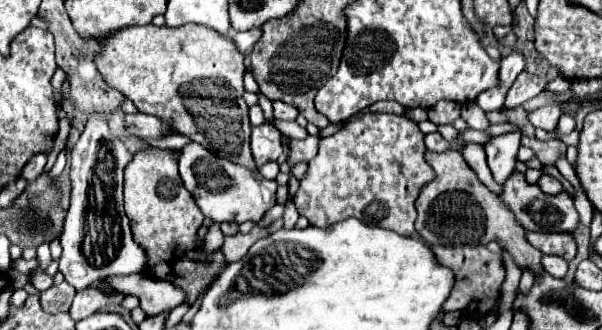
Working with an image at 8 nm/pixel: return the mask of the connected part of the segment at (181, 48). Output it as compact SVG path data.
M148 24L124 28L124 32L116 32L114 36L110 36L110 40L104 40L100 48L102 54L96 58L98 70L112 88L120 90L134 102L138 112L158 116L164 124L168 124L172 134L182 134L192 142L202 144L216 156L222 156L246 168L256 168L250 152L252 126L248 120L248 104L242 98L246 56L236 48L232 38L202 24L186 24L178 28L158 28L154 24Z

